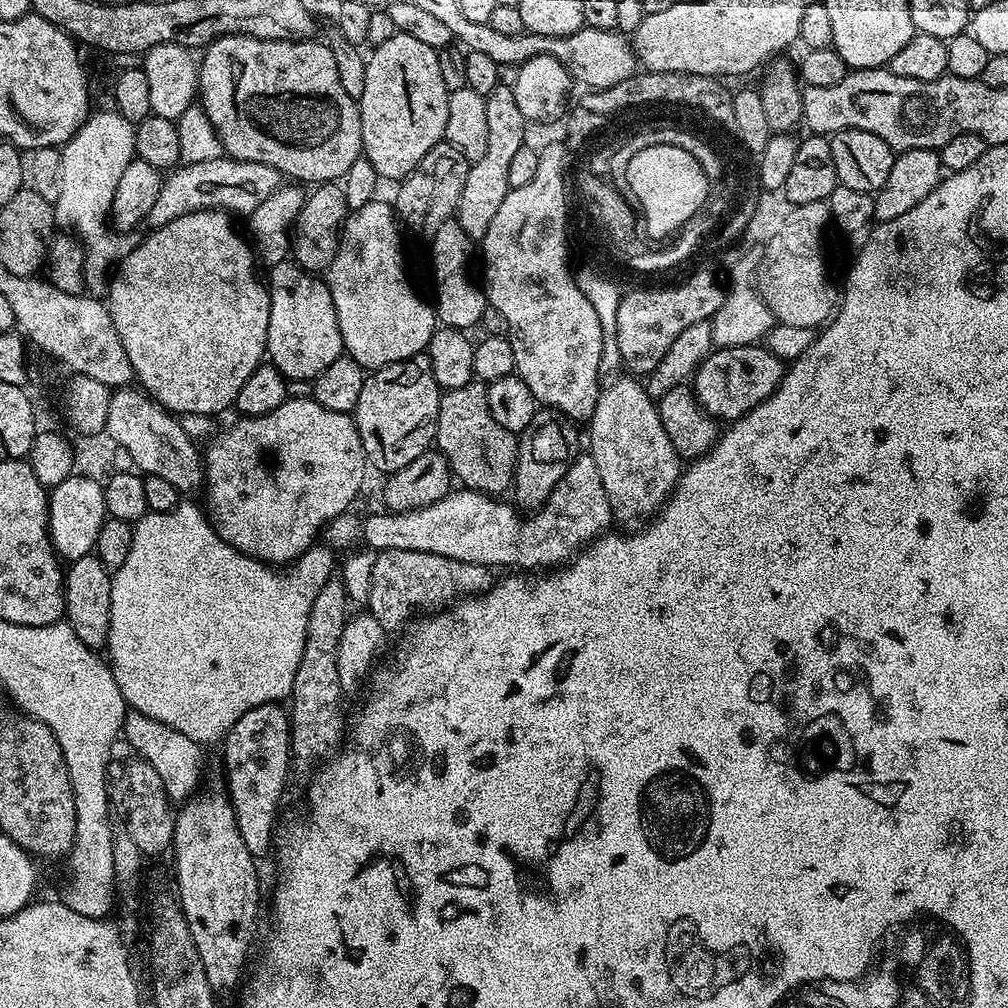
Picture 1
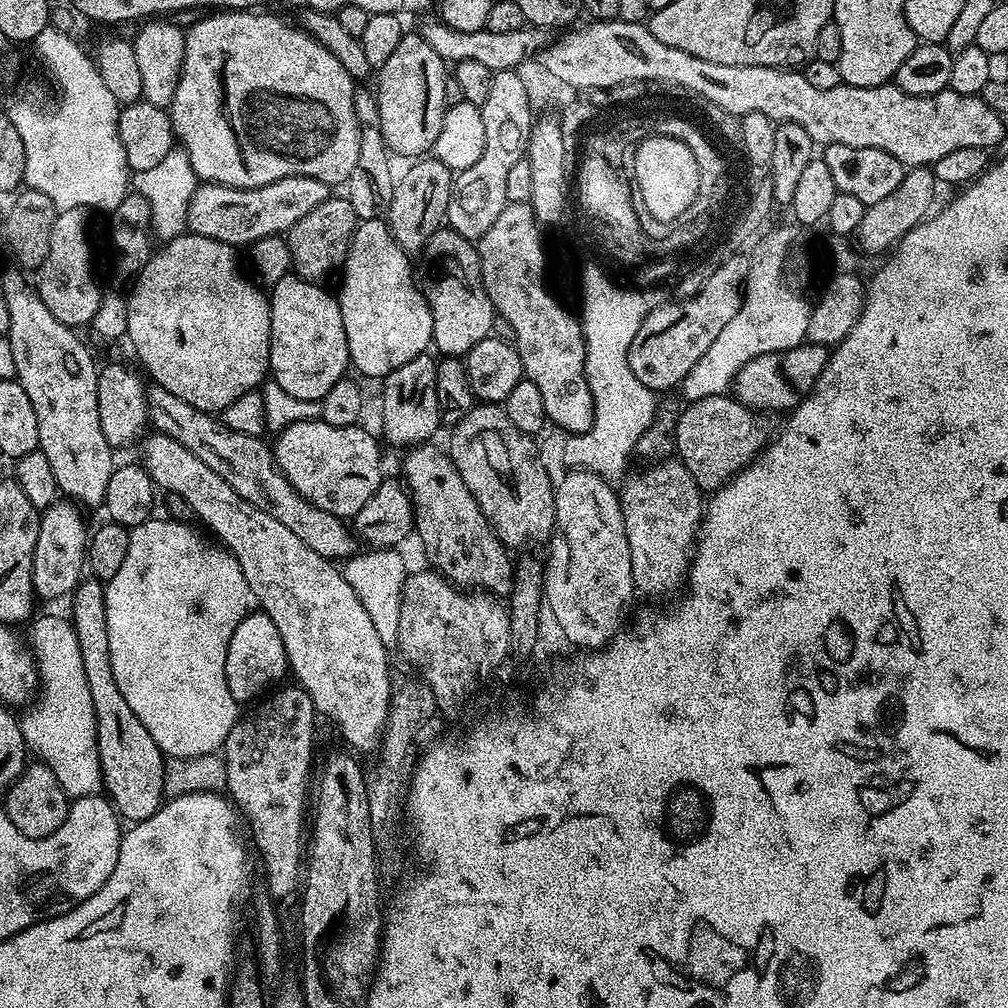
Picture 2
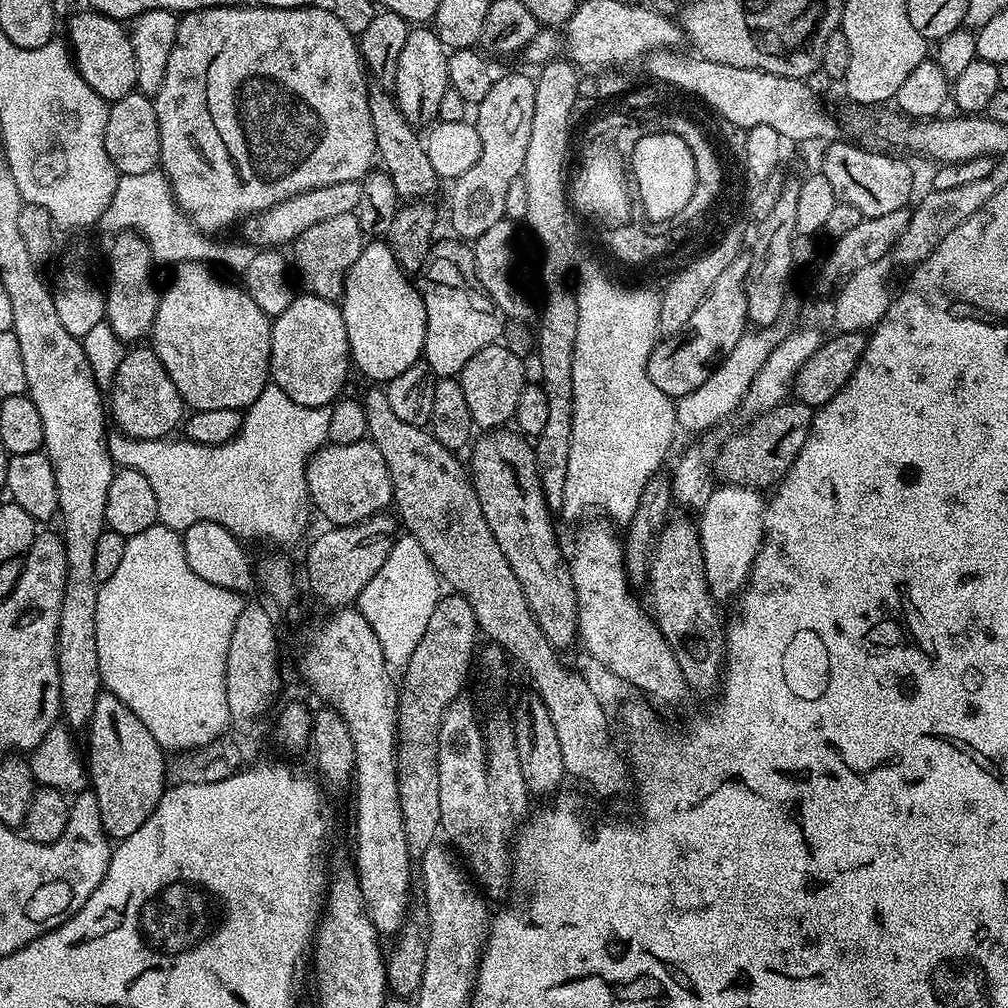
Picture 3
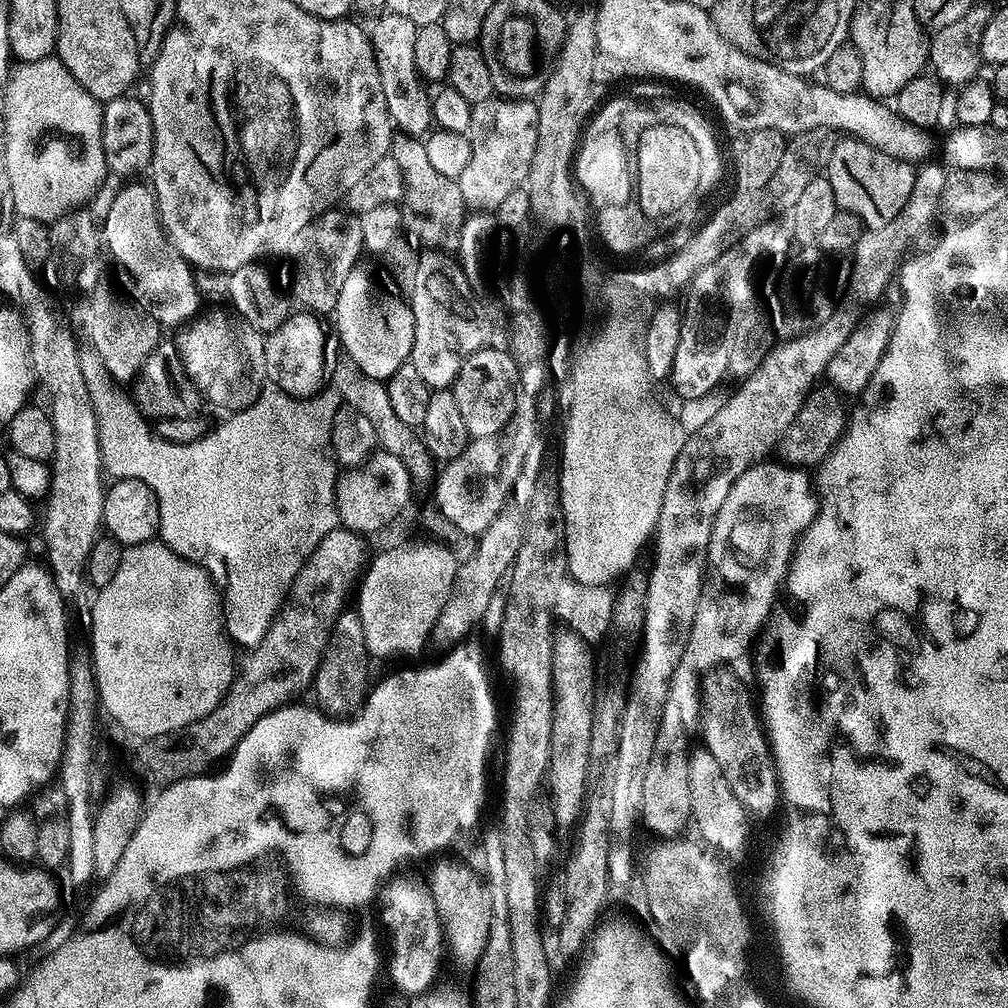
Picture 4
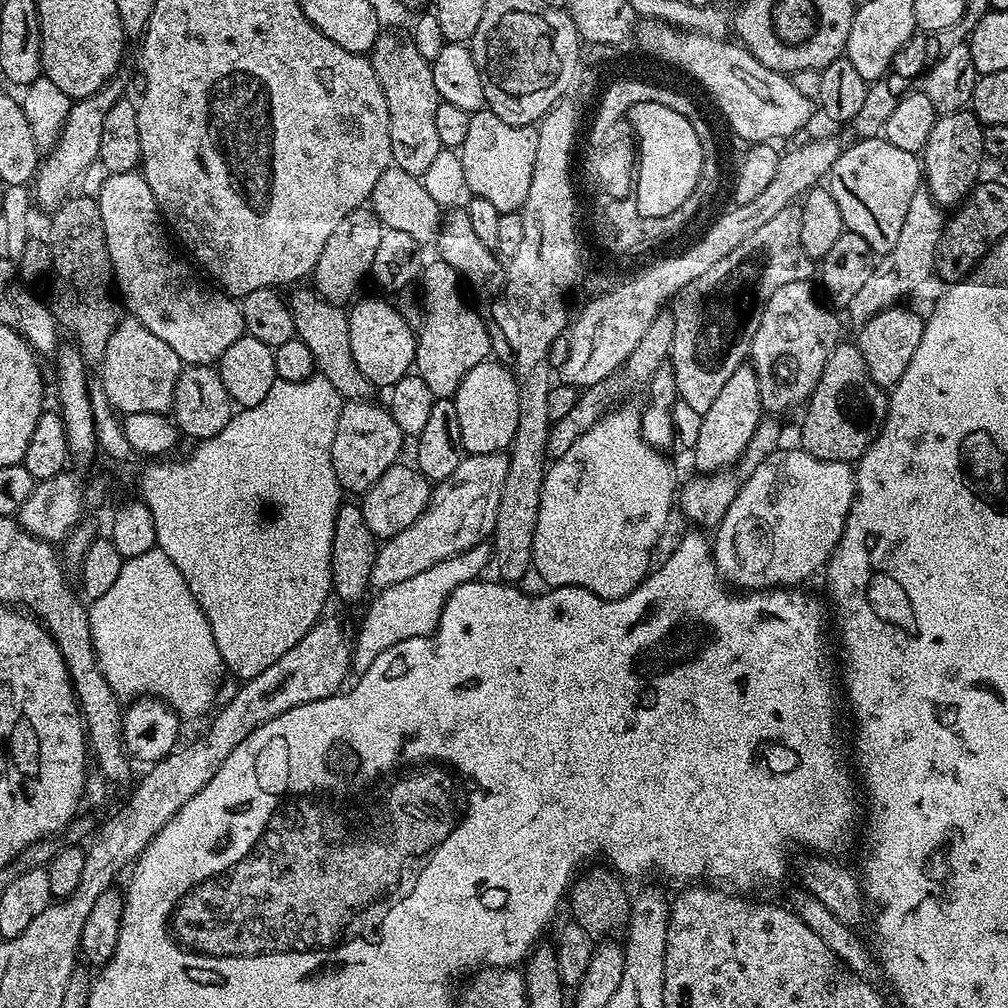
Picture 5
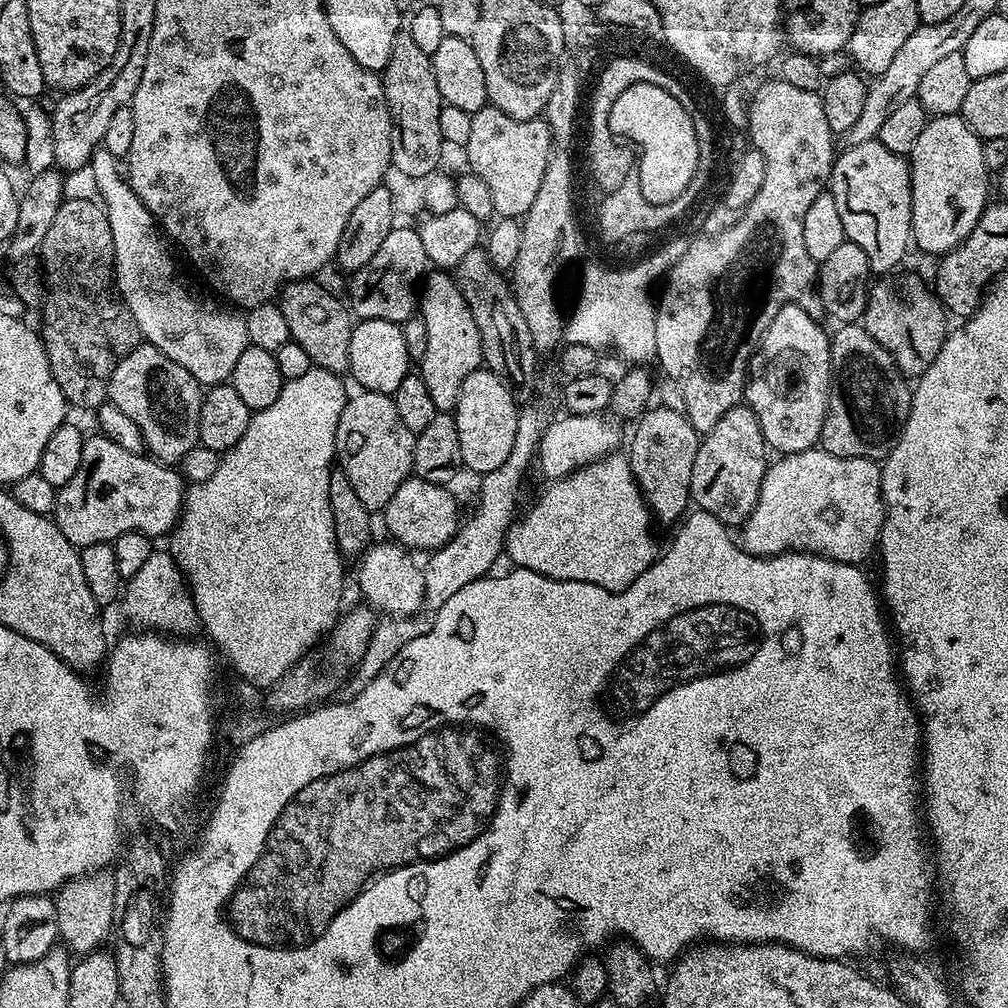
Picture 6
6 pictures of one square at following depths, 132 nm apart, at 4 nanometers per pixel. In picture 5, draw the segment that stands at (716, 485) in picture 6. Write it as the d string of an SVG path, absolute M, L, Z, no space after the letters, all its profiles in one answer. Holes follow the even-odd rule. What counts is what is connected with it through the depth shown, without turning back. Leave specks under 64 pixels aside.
M751 363L737 364L732 369L726 386L722 386L718 398L710 405L710 410L702 413L701 434L694 449L696 464L701 473L716 474L719 468L728 468L737 463L744 455L746 446L762 419L762 407L759 396L759 384Z

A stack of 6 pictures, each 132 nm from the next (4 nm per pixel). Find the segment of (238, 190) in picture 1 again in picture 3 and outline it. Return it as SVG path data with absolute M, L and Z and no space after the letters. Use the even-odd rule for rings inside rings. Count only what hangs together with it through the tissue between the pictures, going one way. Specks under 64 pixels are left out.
M359 180L338 182L334 186L322 186L321 188L310 190L309 192L301 192L298 196L286 198L281 204L276 204L274 207L266 209L265 212L257 212L255 216L247 217L242 224L242 227L244 227L243 239L247 241L247 243L257 246L291 245L292 241L296 239L296 236L302 234L302 230L310 230L310 226L314 226L314 222L326 222L326 218L335 218L337 214L356 212L363 198L361 185L361 181Z

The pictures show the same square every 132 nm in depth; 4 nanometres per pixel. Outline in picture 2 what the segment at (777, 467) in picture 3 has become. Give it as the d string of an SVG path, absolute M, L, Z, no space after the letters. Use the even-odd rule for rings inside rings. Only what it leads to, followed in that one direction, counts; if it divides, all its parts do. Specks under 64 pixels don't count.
M725 394L720 396L710 396L702 398L701 400L693 400L683 405L684 413L681 411L676 417L676 450L675 455L678 457L680 463L686 466L686 470L694 478L694 482L700 487L701 490L715 490L721 488L724 484L728 483L741 468L745 467L757 454L764 451L766 445L769 443L770 435L768 436L768 420L767 415L761 414L759 411L750 409L746 405L740 403L739 400L733 398L731 395Z

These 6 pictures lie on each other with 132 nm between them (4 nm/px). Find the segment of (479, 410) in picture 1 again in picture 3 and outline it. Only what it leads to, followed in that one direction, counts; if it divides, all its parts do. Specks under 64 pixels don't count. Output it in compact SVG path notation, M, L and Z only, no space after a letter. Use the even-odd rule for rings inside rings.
M488 430L475 437L470 448L470 453L472 452L470 479L476 489L478 502L482 506L486 526L490 526L494 538L498 538L498 546L502 546L502 554L506 554L506 562L510 562L510 570L514 570L514 574L526 594L526 602L530 606L532 616L538 622L542 634L546 634L552 647L557 650L565 650L564 648L570 647L572 643L575 645L578 640L576 591L572 581L572 570L566 563L566 556L560 553L560 544L556 541L556 528L552 525L554 512L548 508L546 498L543 496L533 445L519 431L508 431Z

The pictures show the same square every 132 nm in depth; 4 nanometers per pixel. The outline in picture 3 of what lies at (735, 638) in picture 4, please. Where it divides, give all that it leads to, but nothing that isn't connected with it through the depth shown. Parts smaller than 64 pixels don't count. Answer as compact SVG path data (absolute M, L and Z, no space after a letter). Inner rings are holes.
M721 483L699 509L698 531L700 549L704 559L704 573L713 600L731 601L744 591L748 576L766 539L766 500L757 489L744 488L741 484Z

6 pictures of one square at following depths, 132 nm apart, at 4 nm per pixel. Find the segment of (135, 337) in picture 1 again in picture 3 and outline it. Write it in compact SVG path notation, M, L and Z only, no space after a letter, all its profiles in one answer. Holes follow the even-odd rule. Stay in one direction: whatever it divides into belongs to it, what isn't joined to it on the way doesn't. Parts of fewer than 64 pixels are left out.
M186 262L175 265L168 289L159 293L156 317L152 322L150 346L158 354L170 382L178 390L189 409L246 410L270 382L270 350L272 349L272 320L250 299L243 287L227 284L215 276L207 264Z

